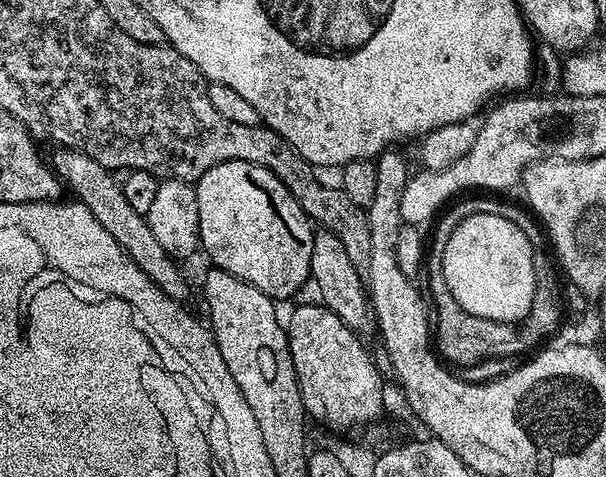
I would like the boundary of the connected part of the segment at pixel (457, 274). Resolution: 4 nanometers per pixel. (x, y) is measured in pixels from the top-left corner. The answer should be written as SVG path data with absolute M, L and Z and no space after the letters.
M481 209L474 216L459 222L443 252L443 275L447 277L447 289L451 297L455 297L455 301L459 301L467 313L500 323L518 324L527 317L539 286L537 271L539 267L533 261L531 241L527 241L522 224L512 223L507 216L496 215L487 209Z

